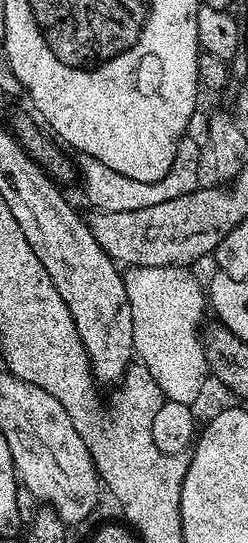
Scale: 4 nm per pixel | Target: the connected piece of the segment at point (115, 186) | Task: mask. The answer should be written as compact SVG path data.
M185 137L178 144L178 152L174 156L174 164L170 164L170 172L157 182L130 180L130 176L122 176L122 172L114 172L114 168L106 168L102 160L94 160L85 154L78 158L78 182L84 185L84 194L97 210L106 212L134 212L134 208L150 208L150 204L162 204L162 200L174 200L174 196L186 196L186 192L197 189L196 177L200 174L200 154L202 147Z

